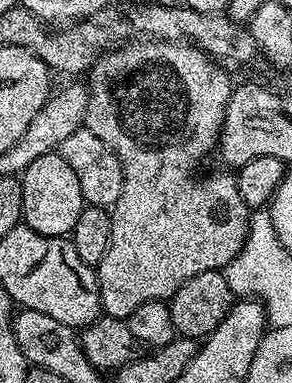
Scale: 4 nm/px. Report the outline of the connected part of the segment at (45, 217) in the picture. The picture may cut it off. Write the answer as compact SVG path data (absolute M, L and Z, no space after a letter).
M57 152L40 156L40 160L32 160L32 164L22 171L20 181L24 196L22 222L44 236L60 238L73 235L84 203L80 180L76 180L76 172L68 168L68 160L64 160Z

